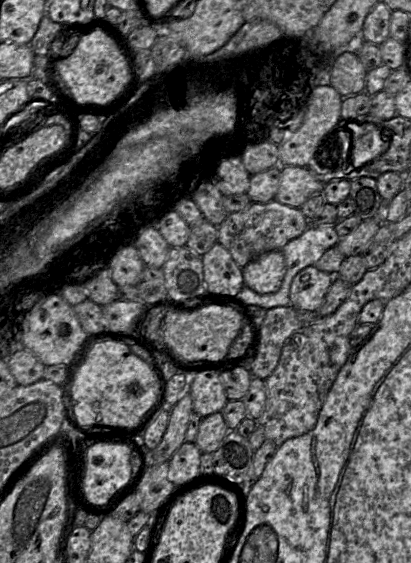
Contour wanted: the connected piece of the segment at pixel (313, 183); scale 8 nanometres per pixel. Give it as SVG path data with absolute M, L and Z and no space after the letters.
M281 166L275 199L282 204L300 208L309 197L322 192L324 185L307 167Z

